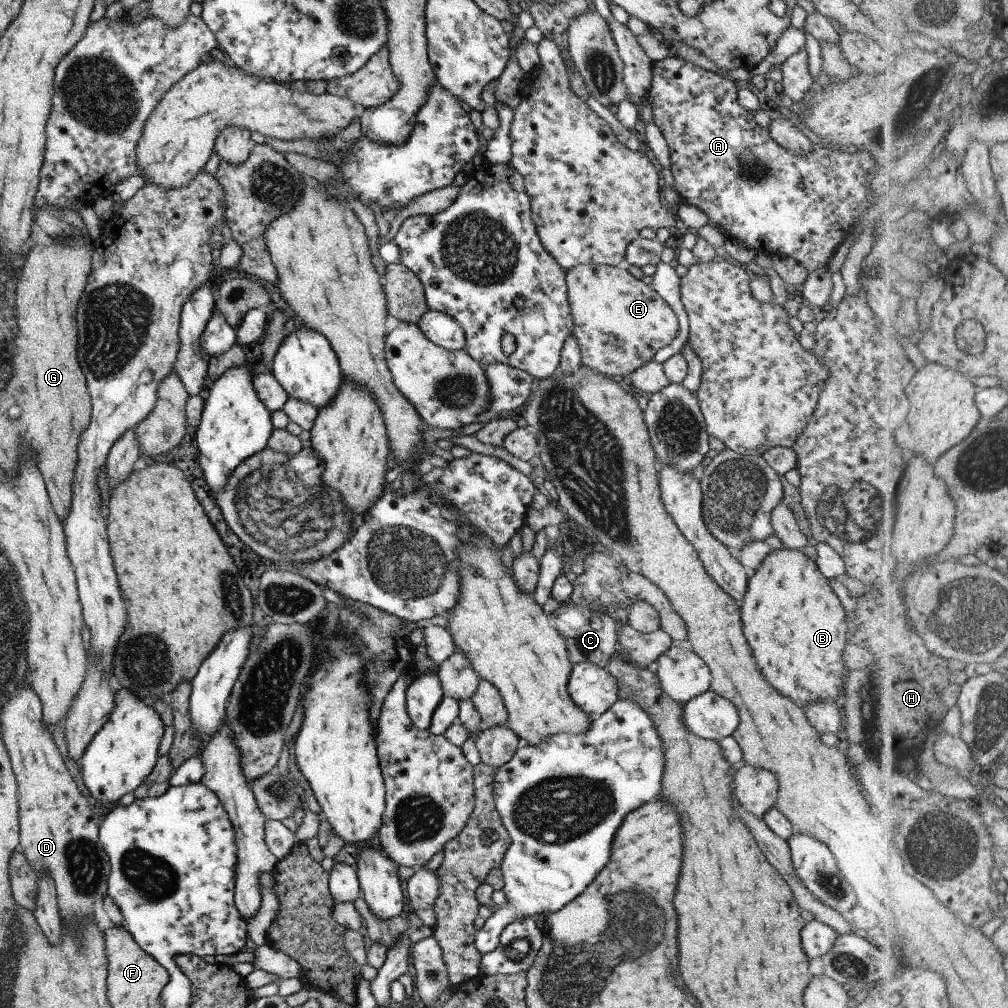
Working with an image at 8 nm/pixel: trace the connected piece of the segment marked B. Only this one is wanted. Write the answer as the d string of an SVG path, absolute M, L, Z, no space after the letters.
M787 547L770 550L746 580L746 591L739 602L741 630L753 650L757 666L773 688L797 704L831 699L840 705L845 691L842 650L846 643L846 614L830 584L802 549Z

